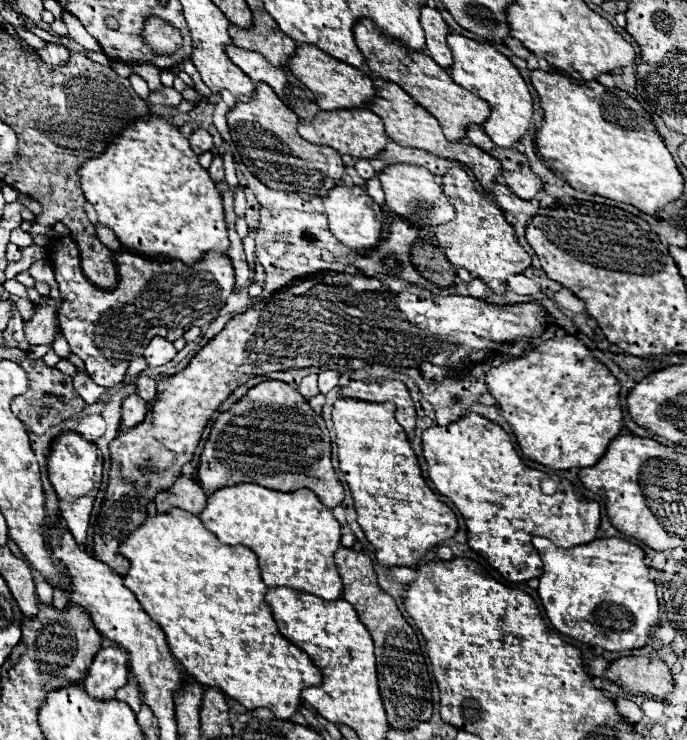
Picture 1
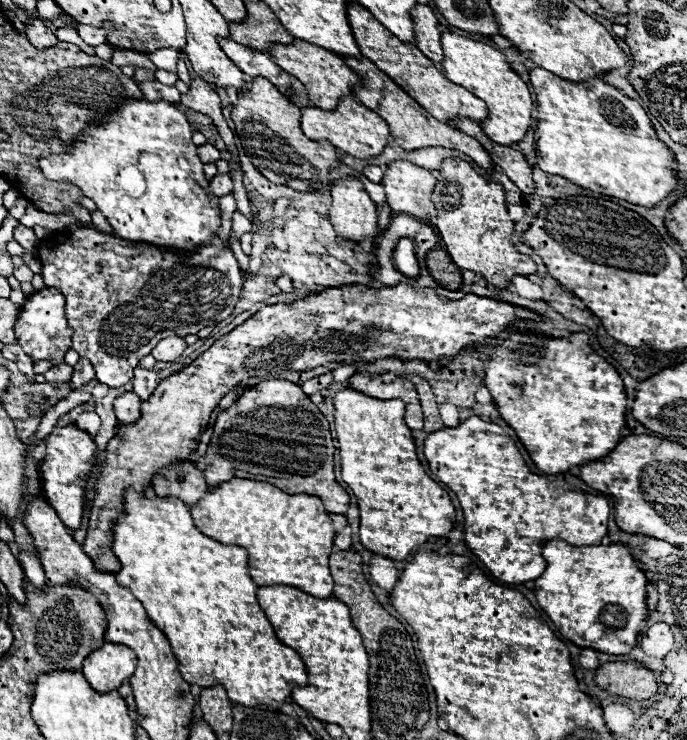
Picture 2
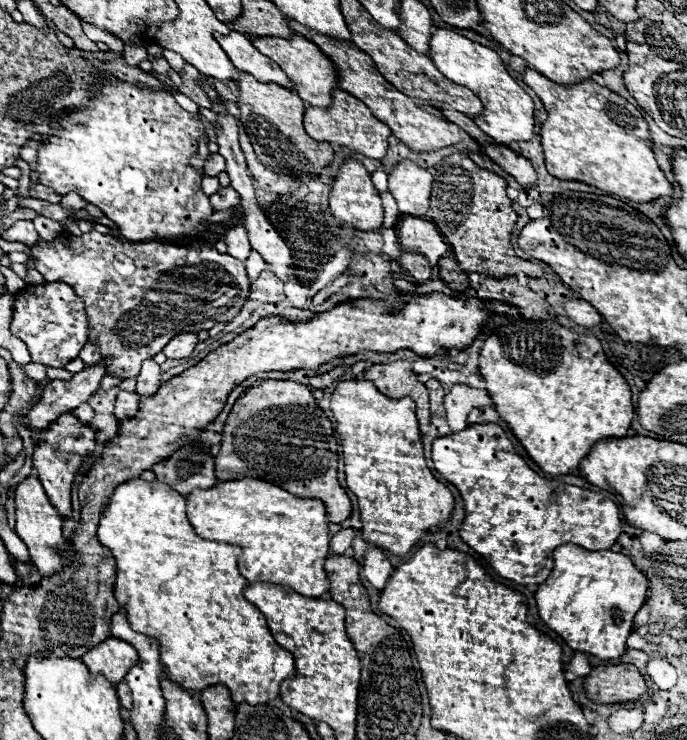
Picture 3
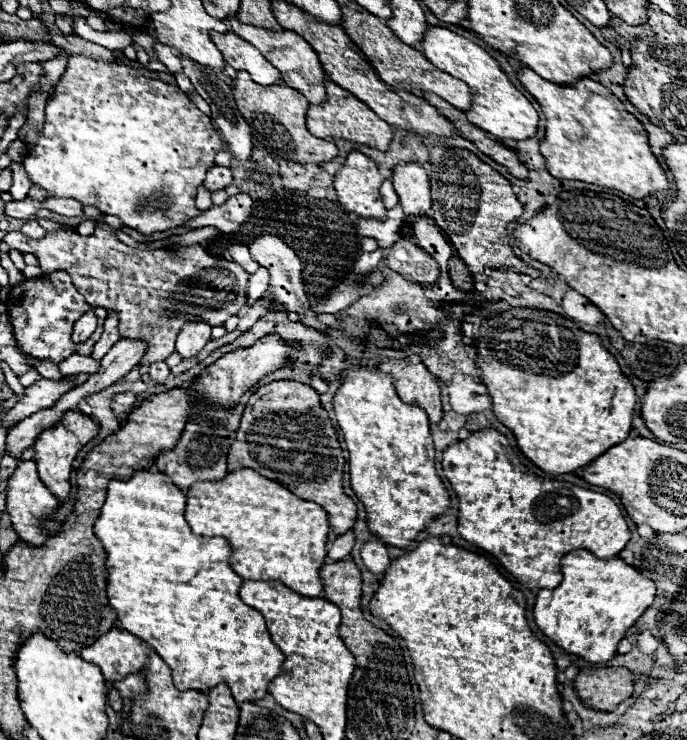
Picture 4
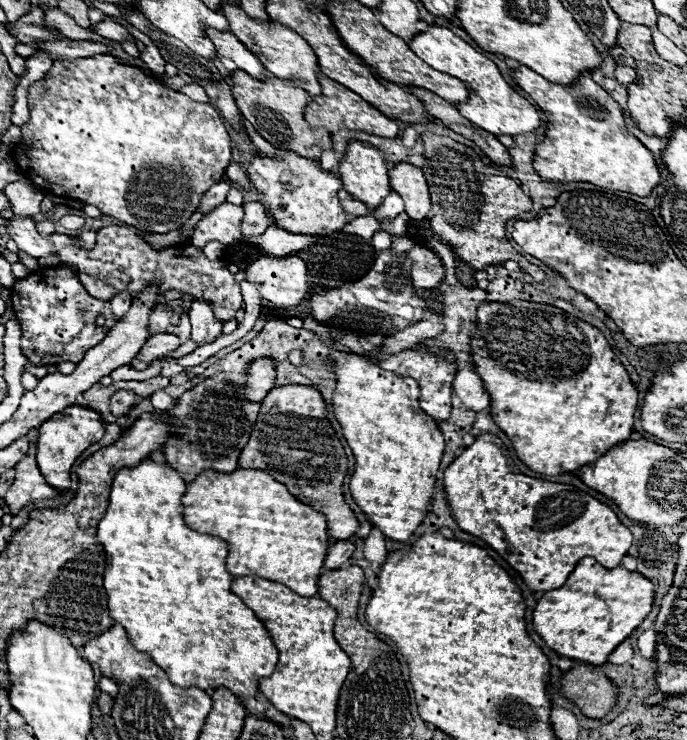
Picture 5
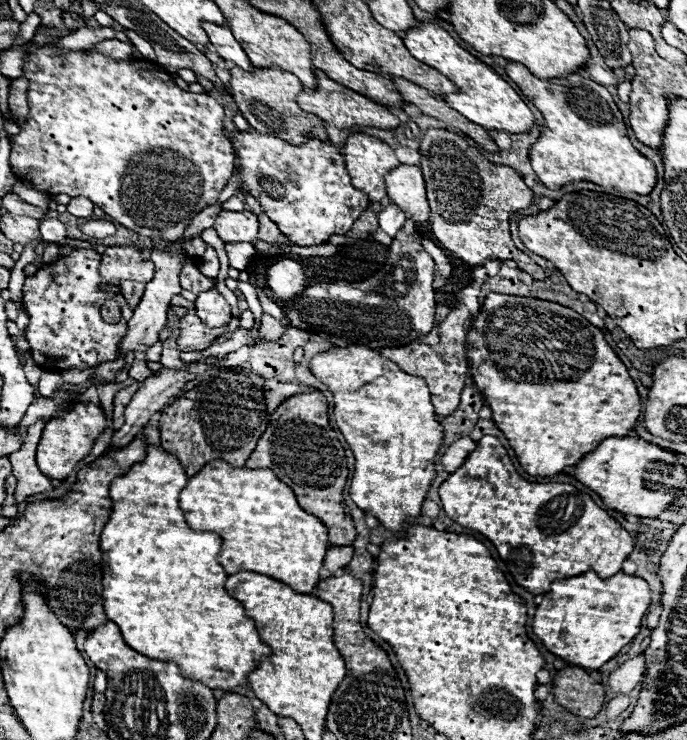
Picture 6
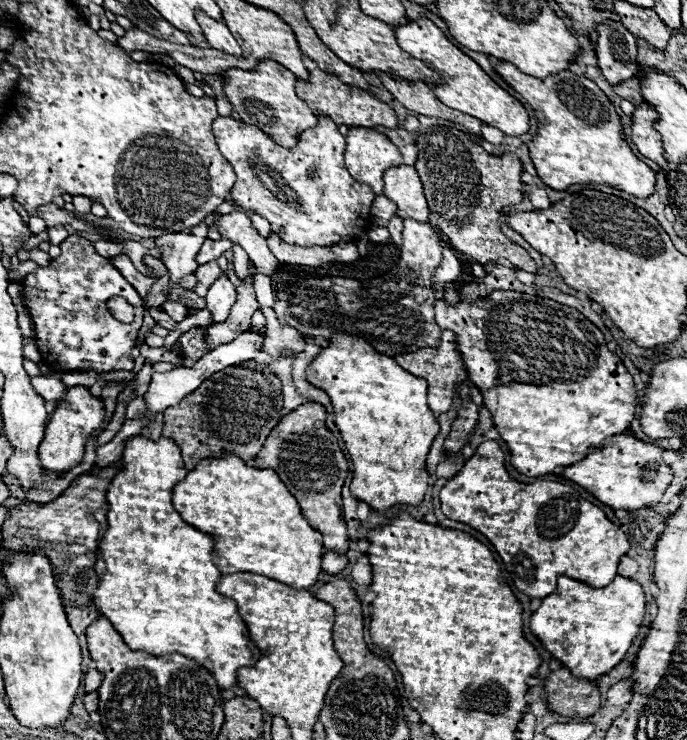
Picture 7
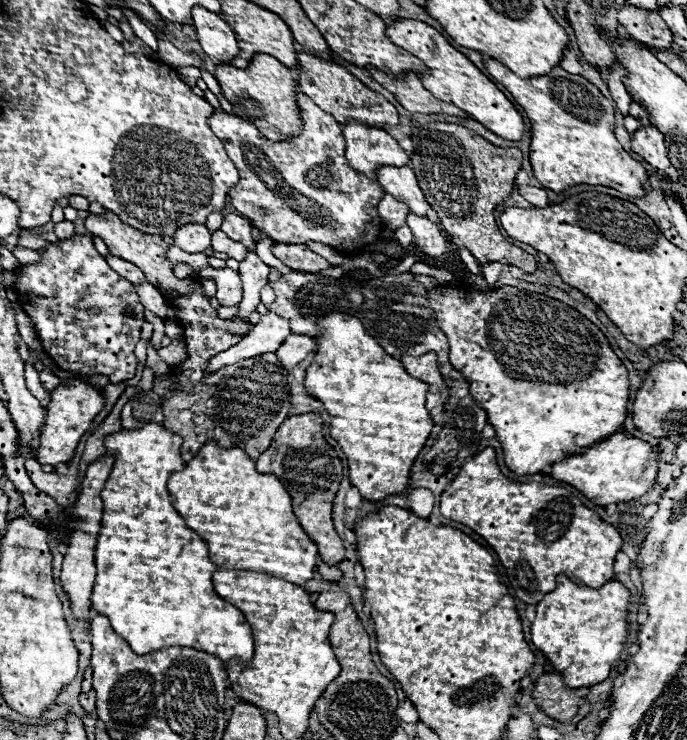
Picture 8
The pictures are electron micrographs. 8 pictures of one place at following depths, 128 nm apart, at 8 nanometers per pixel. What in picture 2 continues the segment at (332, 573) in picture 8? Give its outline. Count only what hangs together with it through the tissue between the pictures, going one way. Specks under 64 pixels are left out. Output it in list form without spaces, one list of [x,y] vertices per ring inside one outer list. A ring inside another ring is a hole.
[[[350,526],[342,528],[342,530],[336,534],[334,546],[336,546],[336,550],[348,550],[348,548],[350,548]]]

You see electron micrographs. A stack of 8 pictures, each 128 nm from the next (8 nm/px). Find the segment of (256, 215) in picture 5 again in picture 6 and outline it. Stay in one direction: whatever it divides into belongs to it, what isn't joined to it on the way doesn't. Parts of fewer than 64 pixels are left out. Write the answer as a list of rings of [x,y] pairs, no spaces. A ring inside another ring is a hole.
[[[260,214],[258,216],[258,220],[260,220],[260,240],[264,240],[264,242],[268,242],[268,244],[278,244],[278,242],[286,242],[284,240],[284,236],[278,232],[278,228],[276,228],[276,224],[266,216],[266,214]]]

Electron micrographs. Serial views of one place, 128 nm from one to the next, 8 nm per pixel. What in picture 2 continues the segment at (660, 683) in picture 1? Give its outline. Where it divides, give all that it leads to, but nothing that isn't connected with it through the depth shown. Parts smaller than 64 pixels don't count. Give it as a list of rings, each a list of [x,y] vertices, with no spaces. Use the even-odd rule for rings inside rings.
[[[608,662],[596,670],[594,682],[612,696],[648,700],[656,694],[656,674],[638,662]]]

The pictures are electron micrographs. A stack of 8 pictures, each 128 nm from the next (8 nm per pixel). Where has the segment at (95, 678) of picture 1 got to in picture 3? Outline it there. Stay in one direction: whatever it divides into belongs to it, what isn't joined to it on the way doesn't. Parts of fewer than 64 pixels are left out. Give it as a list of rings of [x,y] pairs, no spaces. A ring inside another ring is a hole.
[[[106,638],[82,656],[92,674],[104,674],[110,682],[120,682],[138,664],[138,652],[124,640]]]

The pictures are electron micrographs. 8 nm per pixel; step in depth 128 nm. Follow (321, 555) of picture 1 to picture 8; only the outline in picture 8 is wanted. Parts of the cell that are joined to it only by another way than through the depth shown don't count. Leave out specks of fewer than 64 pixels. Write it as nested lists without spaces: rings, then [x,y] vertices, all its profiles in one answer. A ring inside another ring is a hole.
[[[214,440],[206,442],[200,452],[184,466],[184,470],[174,472],[168,478],[168,492],[176,512],[186,520],[192,530],[198,532],[198,536],[202,536],[202,540],[206,540],[210,560],[218,568],[264,572],[298,586],[304,586],[314,576],[318,548],[300,528],[292,512],[292,500],[286,488],[274,474],[260,474],[254,466],[254,460],[248,458],[244,450],[224,450]]]

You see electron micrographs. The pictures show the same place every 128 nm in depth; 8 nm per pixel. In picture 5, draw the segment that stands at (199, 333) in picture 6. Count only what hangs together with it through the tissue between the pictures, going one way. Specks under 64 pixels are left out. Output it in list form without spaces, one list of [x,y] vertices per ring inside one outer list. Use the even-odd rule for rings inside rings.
[[[154,334],[140,350],[138,358],[146,360],[146,362],[152,362],[156,358],[162,358],[166,356],[166,352],[172,352],[180,346],[180,338],[174,336],[174,334]]]

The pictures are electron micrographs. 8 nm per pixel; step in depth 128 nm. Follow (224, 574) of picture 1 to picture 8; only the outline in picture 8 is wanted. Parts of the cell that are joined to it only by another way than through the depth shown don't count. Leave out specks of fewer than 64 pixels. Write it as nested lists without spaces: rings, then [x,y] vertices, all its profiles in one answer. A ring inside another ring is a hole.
[[[144,424],[140,428],[120,430],[104,438],[106,456],[114,456],[114,466],[100,496],[104,502],[104,516],[96,544],[98,576],[92,592],[92,608],[110,618],[112,628],[128,640],[130,648],[138,656],[168,646],[188,646],[214,654],[224,664],[228,664],[230,658],[240,658],[246,662],[254,654],[250,624],[236,606],[222,600],[214,592],[212,574],[216,572],[216,564],[210,564],[208,560],[206,542],[186,526],[168,500],[166,480],[172,472],[184,468],[180,444],[182,438],[166,430],[162,424]]]

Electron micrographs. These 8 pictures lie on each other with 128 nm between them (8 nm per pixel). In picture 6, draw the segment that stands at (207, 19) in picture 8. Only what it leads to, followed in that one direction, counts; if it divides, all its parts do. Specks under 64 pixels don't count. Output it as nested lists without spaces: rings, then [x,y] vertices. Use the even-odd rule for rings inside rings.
[[[206,22],[206,24],[202,24],[202,28],[206,30],[210,42],[214,44],[216,52],[218,52],[224,60],[234,62],[238,68],[244,68],[244,70],[248,70],[248,72],[254,72],[254,70],[256,70],[256,68],[250,64],[248,56],[242,52],[242,46],[234,40],[232,32],[230,32],[226,26],[218,26],[218,24]]]

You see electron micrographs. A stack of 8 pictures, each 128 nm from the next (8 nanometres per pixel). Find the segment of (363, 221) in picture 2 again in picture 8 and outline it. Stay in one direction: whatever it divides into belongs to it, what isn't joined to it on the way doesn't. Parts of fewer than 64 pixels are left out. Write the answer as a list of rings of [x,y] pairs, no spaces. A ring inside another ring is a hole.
[[[358,120],[344,124],[346,158],[350,166],[366,176],[374,178],[380,166],[406,166],[410,156],[398,146],[398,142],[382,128],[368,126]]]

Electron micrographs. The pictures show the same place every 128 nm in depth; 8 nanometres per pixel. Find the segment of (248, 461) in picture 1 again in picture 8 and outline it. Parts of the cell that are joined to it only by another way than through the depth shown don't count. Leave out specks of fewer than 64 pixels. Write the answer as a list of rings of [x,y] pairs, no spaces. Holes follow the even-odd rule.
[[[300,414],[300,416],[288,418],[278,428],[278,432],[274,434],[274,440],[272,440],[270,448],[258,456],[256,468],[258,468],[258,472],[276,474],[280,478],[284,488],[290,490],[288,494],[292,496],[294,514],[296,514],[302,530],[308,534],[308,538],[312,542],[316,542],[320,558],[326,564],[340,564],[344,560],[344,546],[342,546],[342,540],[338,538],[338,534],[334,530],[334,524],[332,524],[332,502],[334,502],[334,496],[336,496],[340,480],[342,480],[342,460],[336,456],[336,450],[322,436],[322,418],[320,418],[320,414]]]

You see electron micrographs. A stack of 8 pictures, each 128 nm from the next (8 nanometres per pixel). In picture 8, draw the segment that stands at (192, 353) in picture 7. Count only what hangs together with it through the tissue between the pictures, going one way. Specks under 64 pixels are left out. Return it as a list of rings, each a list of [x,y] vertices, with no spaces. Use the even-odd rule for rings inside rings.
[[[112,212],[102,216],[90,214],[86,218],[86,228],[106,242],[110,254],[136,264],[144,272],[146,280],[160,288],[168,306],[178,310],[188,358],[170,368],[170,374],[176,378],[176,382],[172,384],[172,392],[166,394],[162,408],[164,428],[184,438],[180,448],[184,462],[190,462],[198,448],[208,440],[218,442],[220,448],[242,448],[252,460],[256,460],[270,446],[278,426],[288,418],[288,370],[280,364],[278,356],[274,352],[260,354],[204,376],[210,356],[216,356],[218,352],[238,344],[238,340],[242,340],[242,336],[250,330],[250,322],[218,318],[218,312],[210,306],[210,298],[206,296],[200,278],[176,278],[172,264],[166,260],[168,244],[162,240],[162,236],[138,232]],[[240,368],[248,368],[248,372],[238,372]]]

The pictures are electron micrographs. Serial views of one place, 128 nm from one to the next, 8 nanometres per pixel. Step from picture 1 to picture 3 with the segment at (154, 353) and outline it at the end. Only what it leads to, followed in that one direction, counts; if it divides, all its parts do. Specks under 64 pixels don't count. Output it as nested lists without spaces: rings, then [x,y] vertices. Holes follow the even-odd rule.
[[[186,332],[186,334],[178,334],[174,336],[174,340],[170,340],[170,344],[166,344],[164,354],[172,360],[182,360],[182,358],[190,358],[190,354],[194,352],[198,344],[198,334],[194,332]]]

